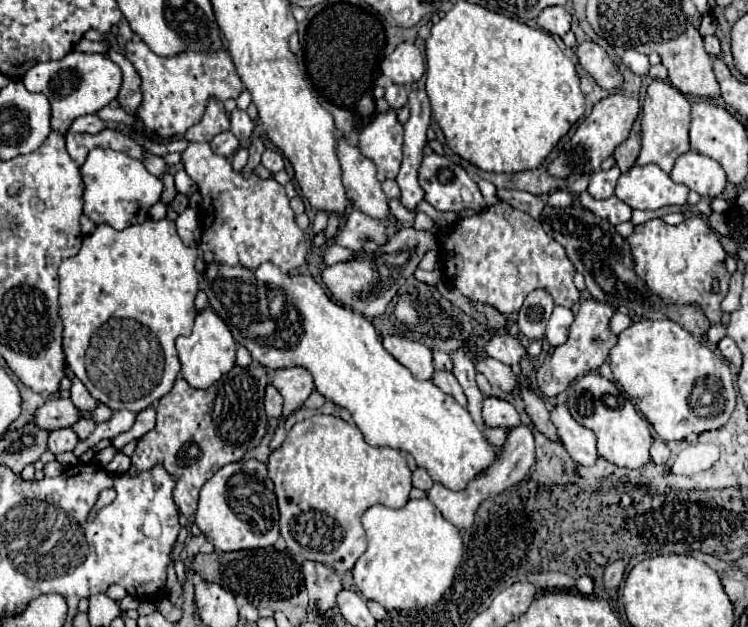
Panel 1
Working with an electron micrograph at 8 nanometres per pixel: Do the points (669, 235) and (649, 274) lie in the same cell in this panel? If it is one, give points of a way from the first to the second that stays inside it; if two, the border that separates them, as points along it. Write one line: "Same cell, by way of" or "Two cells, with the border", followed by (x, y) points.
Same cell, by way of (662, 257)

